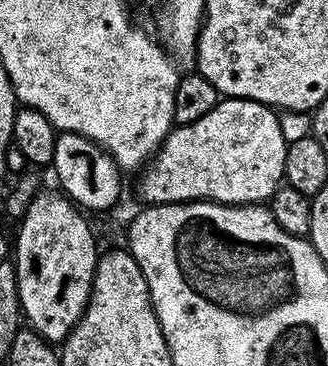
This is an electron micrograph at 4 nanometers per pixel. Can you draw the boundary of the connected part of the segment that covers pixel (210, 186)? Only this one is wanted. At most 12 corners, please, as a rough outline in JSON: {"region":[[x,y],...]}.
{"region":[[220,98],[138,176],[147,205],[262,204],[284,182],[279,115]]}

